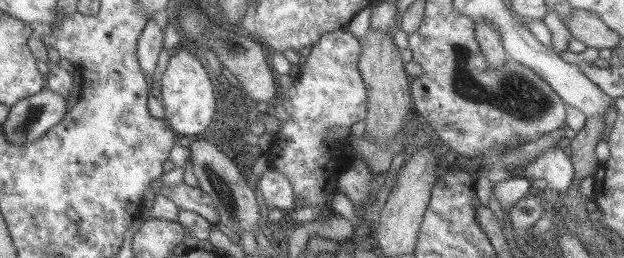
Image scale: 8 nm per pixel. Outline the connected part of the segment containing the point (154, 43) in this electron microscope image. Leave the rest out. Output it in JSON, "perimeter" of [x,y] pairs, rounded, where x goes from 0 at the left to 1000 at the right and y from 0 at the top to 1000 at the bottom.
{"perimeter":[[[244,70],[234,78],[218,163],[218,205],[228,283],[234,283],[245,314],[253,302],[247,267],[250,267],[250,233],[260,171],[261,120],[256,112],[256,97],[252,97]]]}

